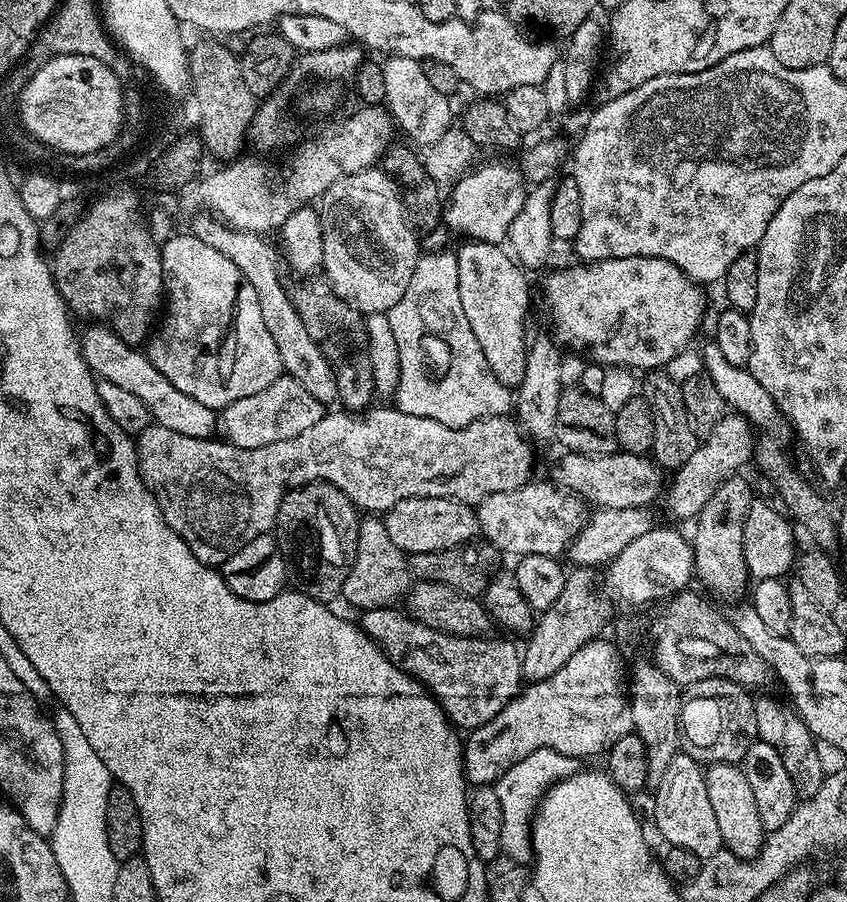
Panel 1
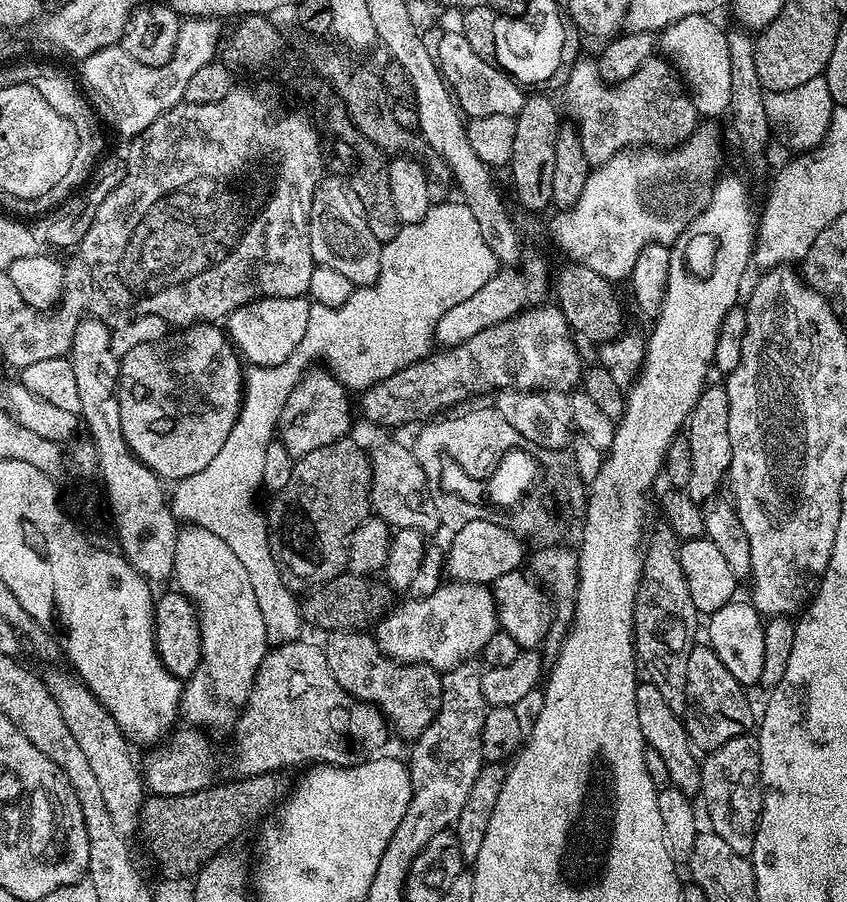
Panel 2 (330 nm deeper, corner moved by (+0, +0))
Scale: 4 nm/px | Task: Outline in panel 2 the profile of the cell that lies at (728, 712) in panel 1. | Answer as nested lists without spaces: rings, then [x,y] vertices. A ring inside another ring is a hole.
[[[697,642],[690,650],[690,662],[686,662],[686,710],[682,717],[684,729],[688,731],[688,739],[692,741],[693,749],[707,754],[718,746],[730,742],[730,738],[747,736],[753,731],[752,704],[748,701],[745,685],[740,684],[726,666],[722,666],[722,658],[714,654],[714,650],[707,643]]]

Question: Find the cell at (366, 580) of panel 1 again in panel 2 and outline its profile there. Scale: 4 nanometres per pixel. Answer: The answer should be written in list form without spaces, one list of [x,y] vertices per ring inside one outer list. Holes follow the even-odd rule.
[[[364,630],[333,631],[327,638],[329,638],[328,645],[323,645],[322,651],[330,674],[334,674],[338,686],[342,686],[342,690],[354,699],[379,708],[395,735],[397,732],[402,739],[408,740],[407,742],[415,742],[426,730],[426,726],[430,726],[430,722],[434,722],[434,718],[442,706],[444,681],[441,673],[428,664],[397,663],[395,660],[389,659],[381,652],[375,635]]]

